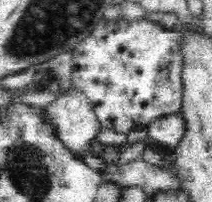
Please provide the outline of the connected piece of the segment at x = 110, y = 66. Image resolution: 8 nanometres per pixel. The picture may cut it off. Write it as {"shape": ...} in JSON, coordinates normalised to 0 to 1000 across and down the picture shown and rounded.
{"shape":[[[571,84],[542,99],[467,109],[335,252],[344,426],[387,446],[439,525],[458,594],[481,634],[533,644],[561,663],[599,663],[613,644],[708,619],[731,594],[792,564],[849,559],[863,525],[858,356],[873,342],[873,248],[858,248],[858,153],[830,134],[778,144],[698,94],[590,109]]]}

